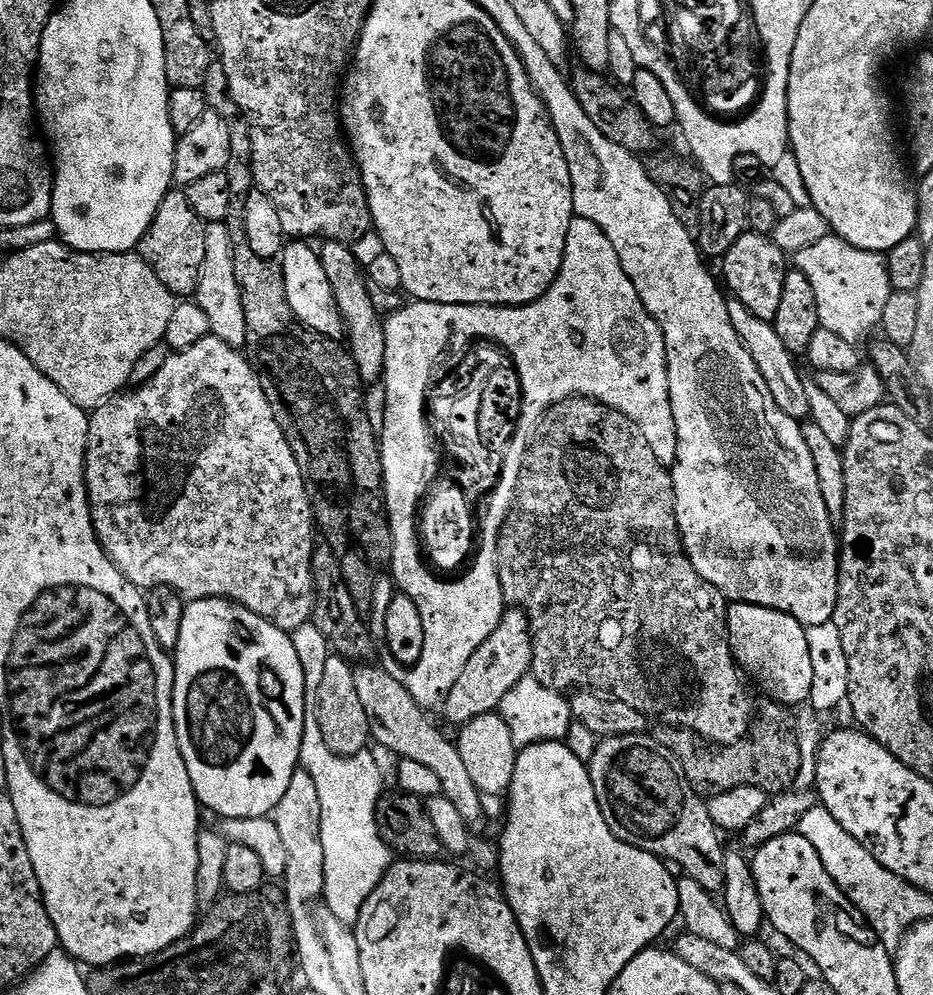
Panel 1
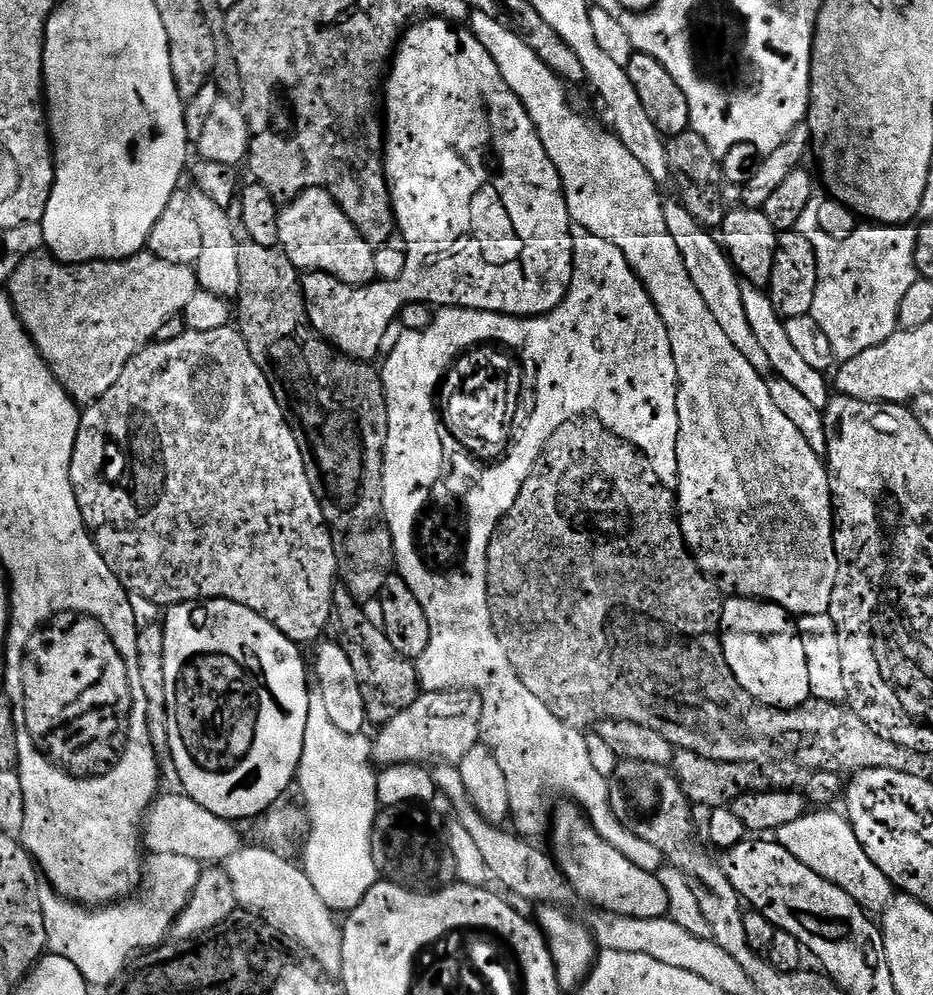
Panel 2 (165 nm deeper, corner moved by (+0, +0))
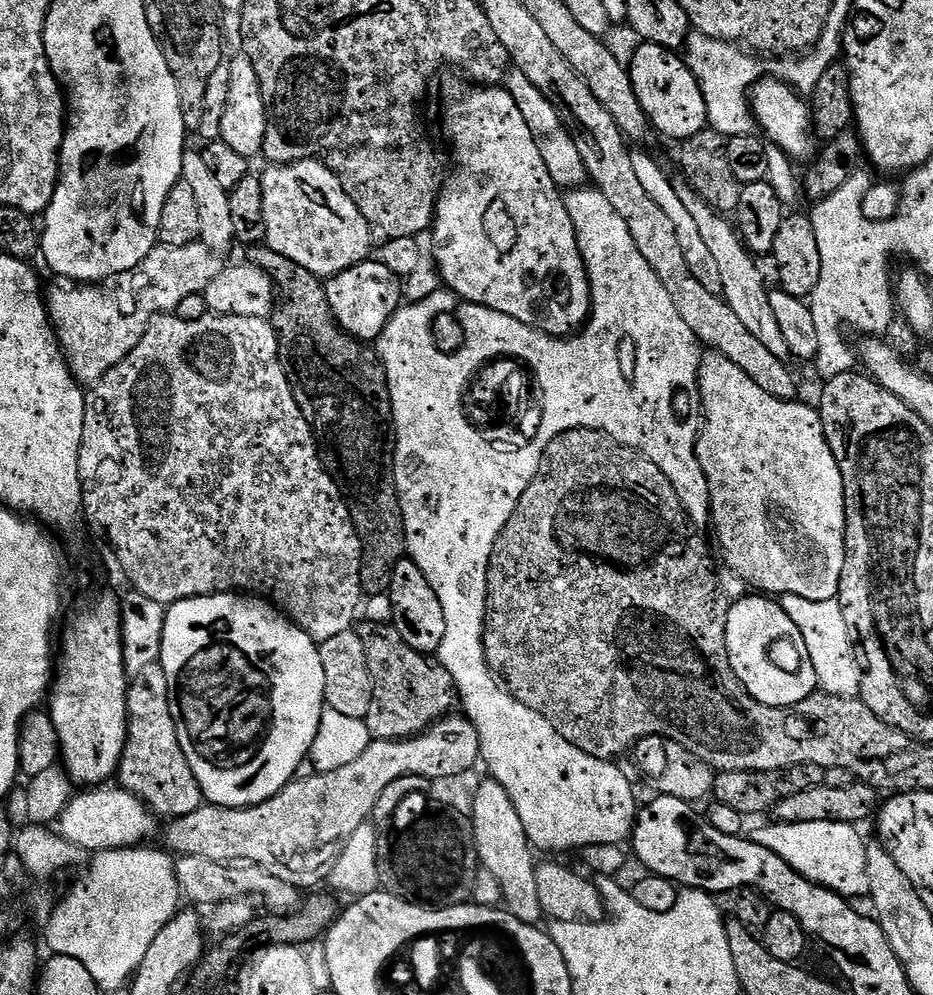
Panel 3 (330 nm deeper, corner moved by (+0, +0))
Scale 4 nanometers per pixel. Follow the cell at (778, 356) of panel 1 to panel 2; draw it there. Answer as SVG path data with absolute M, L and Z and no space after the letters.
M679 199L664 200L664 213L666 214L666 230L670 230L674 242L678 245L678 254L682 254L682 262L686 262L686 271L694 282L694 287L702 293L706 307L714 314L714 319L722 326L722 330L734 342L734 347L758 370L761 374L771 369L770 357L766 355L764 347L754 335L754 329L746 318L746 309L742 306L742 283L737 271L732 267L728 253L724 251L719 239L709 229L704 228L686 210Z

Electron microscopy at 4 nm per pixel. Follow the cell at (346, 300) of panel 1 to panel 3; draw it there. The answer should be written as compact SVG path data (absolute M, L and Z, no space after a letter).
M320 161L272 164L262 172L260 181L264 191L264 239L270 250L321 278L342 274L373 255L374 241L366 218L362 218L342 182Z

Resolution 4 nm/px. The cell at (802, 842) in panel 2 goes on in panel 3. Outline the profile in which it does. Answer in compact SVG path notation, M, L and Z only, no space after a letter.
M771 822L765 828L751 829L750 838L782 858L795 872L802 874L811 884L817 884L845 898L869 895L866 874L868 844L860 837L861 829L838 822L798 822L781 824Z

